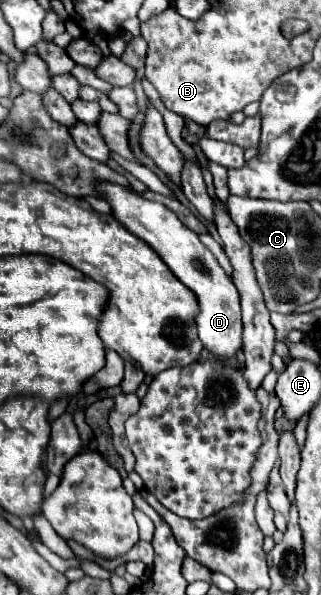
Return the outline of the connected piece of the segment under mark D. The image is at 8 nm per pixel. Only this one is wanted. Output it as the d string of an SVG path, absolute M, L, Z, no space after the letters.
M100 182L98 192L110 202L114 210L114 218L122 222L132 234L142 238L148 246L156 250L156 254L166 262L172 274L194 292L198 302L198 314L194 316L198 338L204 348L218 356L234 356L242 348L242 320L240 320L240 296L230 276L218 264L214 254L198 240L198 234L184 228L176 214L164 208L160 202L144 200L134 190L126 190L124 186L112 182Z

